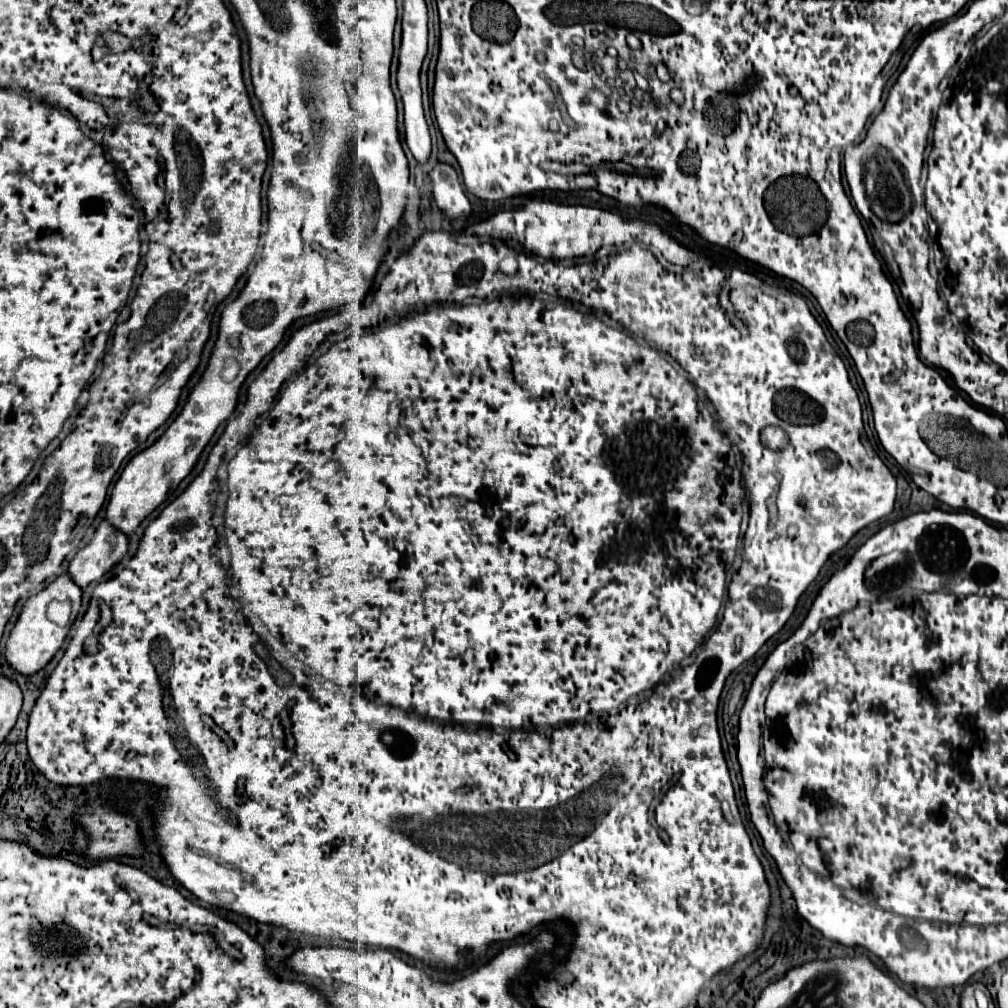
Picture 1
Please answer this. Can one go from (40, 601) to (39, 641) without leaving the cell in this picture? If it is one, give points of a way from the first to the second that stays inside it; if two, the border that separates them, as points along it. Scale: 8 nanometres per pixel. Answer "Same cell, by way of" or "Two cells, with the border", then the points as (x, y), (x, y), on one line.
Same cell, by way of (37, 640)

